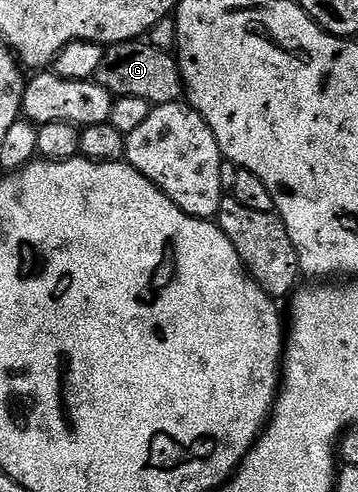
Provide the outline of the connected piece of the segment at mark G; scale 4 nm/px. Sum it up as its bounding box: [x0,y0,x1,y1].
[95,38,183,106]

